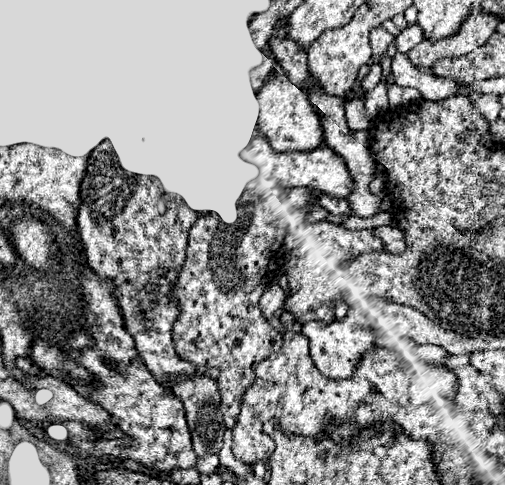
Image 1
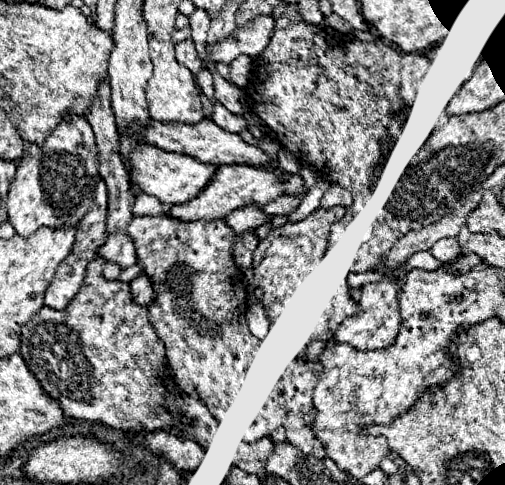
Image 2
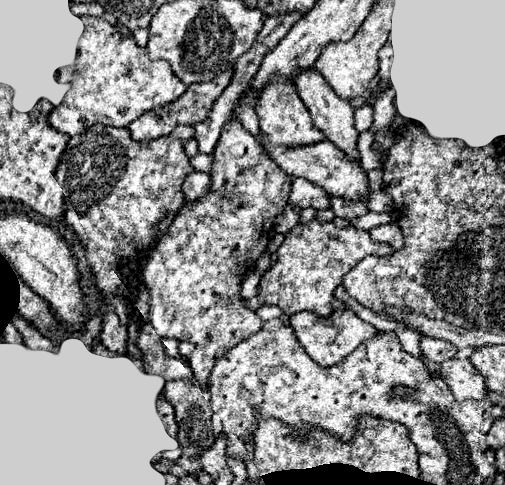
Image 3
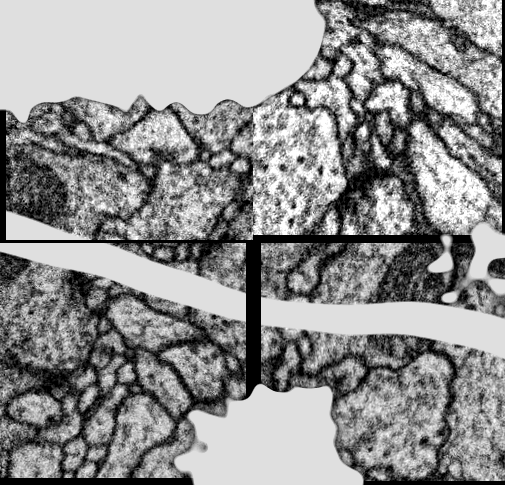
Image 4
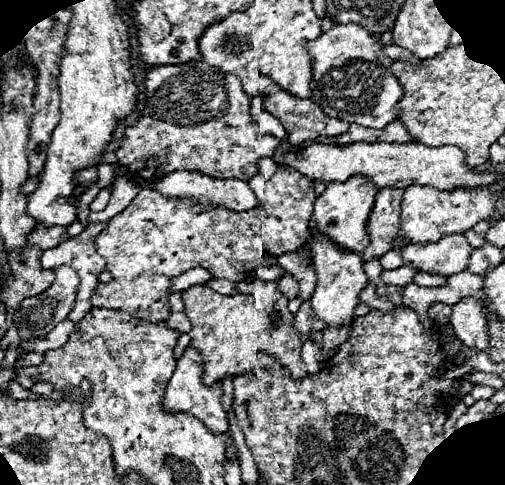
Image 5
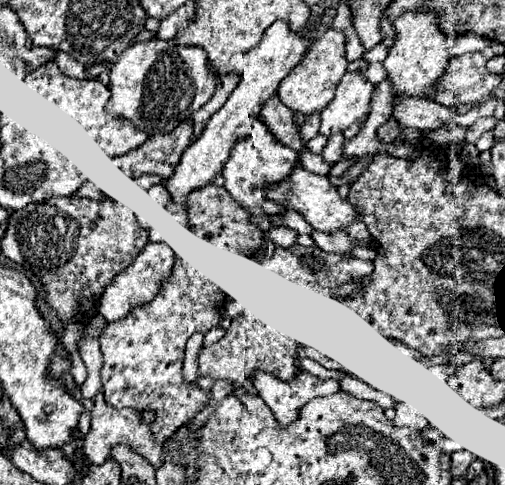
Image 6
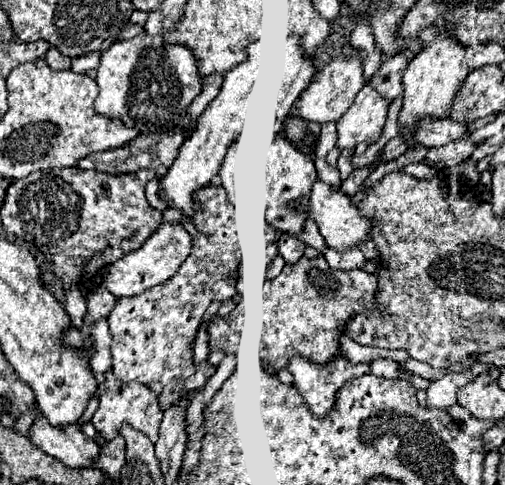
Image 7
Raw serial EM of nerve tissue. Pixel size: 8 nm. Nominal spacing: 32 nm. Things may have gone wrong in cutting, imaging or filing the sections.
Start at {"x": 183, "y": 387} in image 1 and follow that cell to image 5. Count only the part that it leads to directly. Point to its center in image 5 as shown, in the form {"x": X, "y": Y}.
{"x": 38, "y": 316}

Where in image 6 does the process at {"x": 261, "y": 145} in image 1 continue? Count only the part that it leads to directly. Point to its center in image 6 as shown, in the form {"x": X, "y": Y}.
{"x": 326, "y": 210}

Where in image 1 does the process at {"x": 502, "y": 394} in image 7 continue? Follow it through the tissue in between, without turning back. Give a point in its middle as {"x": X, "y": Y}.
{"x": 500, "y": 366}

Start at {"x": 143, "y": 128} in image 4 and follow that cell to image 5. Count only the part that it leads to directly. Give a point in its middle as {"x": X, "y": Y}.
{"x": 185, "y": 393}

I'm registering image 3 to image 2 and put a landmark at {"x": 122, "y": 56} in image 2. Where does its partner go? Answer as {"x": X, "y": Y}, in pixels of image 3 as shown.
{"x": 338, "y": 5}

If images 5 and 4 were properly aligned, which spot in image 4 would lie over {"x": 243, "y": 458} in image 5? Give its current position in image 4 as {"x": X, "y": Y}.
{"x": 77, "y": 139}

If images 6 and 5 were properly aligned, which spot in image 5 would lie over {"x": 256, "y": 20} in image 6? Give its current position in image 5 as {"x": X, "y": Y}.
{"x": 443, "y": 131}

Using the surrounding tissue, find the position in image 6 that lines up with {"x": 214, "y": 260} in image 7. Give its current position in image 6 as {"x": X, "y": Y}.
{"x": 198, "y": 286}

